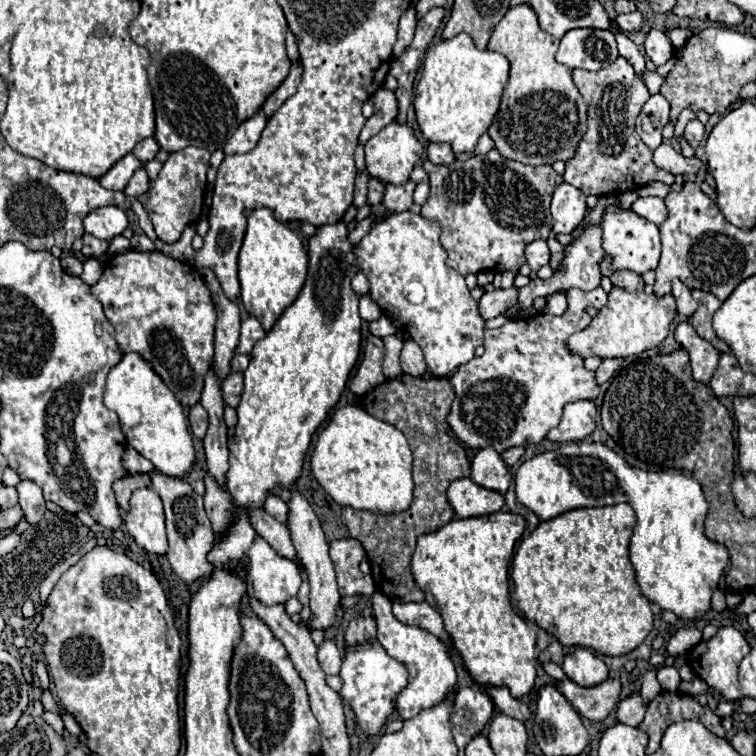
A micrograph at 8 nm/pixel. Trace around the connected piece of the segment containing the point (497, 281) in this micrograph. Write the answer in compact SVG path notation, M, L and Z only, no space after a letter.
M510 271L496 272L493 280L494 286L498 288L510 288L513 286L516 274Z

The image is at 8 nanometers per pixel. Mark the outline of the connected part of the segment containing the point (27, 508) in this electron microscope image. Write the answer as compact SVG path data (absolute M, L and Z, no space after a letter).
M22 480L18 486L18 504L24 512L24 518L28 524L38 524L46 512L46 502L42 498L42 490L30 482L30 480Z

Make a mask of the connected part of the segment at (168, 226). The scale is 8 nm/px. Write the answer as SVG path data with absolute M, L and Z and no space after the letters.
M186 146L184 150L172 152L164 162L164 168L160 170L158 178L148 190L148 200L144 206L150 214L156 236L162 242L176 242L186 226L198 222L204 208L208 168L210 168L210 152L194 146Z

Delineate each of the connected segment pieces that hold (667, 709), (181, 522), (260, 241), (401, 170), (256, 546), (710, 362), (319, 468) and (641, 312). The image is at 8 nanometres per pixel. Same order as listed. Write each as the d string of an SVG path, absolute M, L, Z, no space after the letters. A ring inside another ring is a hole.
M660 692L648 706L646 718L638 728L642 728L648 736L648 754L660 748L660 740L664 730L680 720L700 720L712 734L724 738L726 730L722 728L720 718L708 708L700 706L692 696L680 692Z
M160 472L150 474L152 488L160 494L164 502L164 512L166 512L166 530L168 530L168 562L174 570L174 574L184 582L184 584L196 584L202 582L210 572L214 570L214 564L208 560L210 548L214 548L214 532L210 528L210 520L204 512L204 502L202 496L198 496L192 486L186 480L180 478L170 478Z
M254 208L246 220L246 236L238 256L238 278L242 288L240 298L244 308L258 318L268 332L284 308L288 308L302 290L308 270L308 254L299 233L276 220L270 208Z
M392 122L388 126L384 126L376 136L372 136L366 142L366 170L370 172L372 178L378 178L386 184L406 184L410 178L412 168L420 162L424 154L424 146L422 142L416 138L414 130L408 124L398 124Z
M256 536L252 546L246 552L248 556L248 574L254 582L254 596L266 604L286 604L302 584L298 564L278 556L262 536Z
M688 320L680 322L676 326L674 338L690 356L690 366L692 366L692 372L694 372L694 380L708 384L708 380L712 378L712 374L718 366L718 356L720 356L718 350L710 342L700 338L696 334L694 326Z
M356 404L338 408L318 436L312 474L340 506L370 512L402 512L412 502L412 452L406 436Z
M612 288L608 294L608 304L600 310L596 318L592 318L590 326L572 334L568 338L570 352L588 358L627 358L639 355L644 350L656 348L670 332L670 324L676 316L676 302L672 294L658 298L656 294L646 292L626 292L622 288Z

